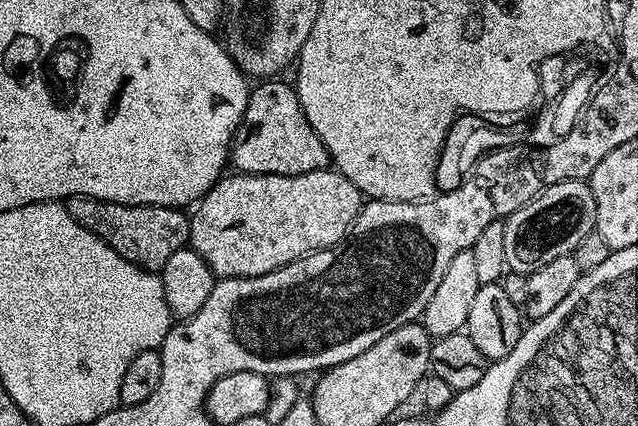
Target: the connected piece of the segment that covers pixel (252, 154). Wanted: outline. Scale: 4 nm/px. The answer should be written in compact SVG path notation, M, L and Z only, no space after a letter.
M262 79L251 88L248 107L230 146L230 161L239 173L267 173L268 175L304 175L308 171L331 168L330 152L324 147L320 135L312 131L312 123L304 115L298 102L298 90L283 79Z

